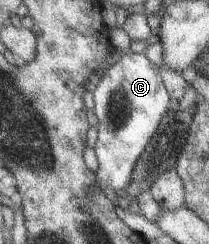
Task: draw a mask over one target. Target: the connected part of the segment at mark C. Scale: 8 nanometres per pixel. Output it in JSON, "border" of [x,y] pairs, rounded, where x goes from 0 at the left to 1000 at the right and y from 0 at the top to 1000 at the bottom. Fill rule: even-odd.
{"border":[[[598,205],[550,262],[507,287],[488,283],[474,307],[483,328],[455,352],[455,369],[435,377],[445,393],[445,443],[435,451],[464,480],[464,516],[455,516],[464,557],[445,594],[464,697],[450,705],[455,754],[445,762],[483,787],[502,770],[550,783],[589,770],[617,746],[651,656],[713,582],[713,566],[746,537],[761,488],[799,455],[813,402],[761,311],[756,270],[713,250],[689,217],[632,217]]]}

